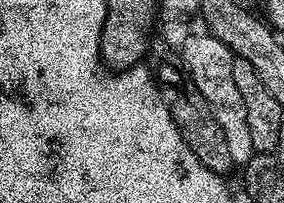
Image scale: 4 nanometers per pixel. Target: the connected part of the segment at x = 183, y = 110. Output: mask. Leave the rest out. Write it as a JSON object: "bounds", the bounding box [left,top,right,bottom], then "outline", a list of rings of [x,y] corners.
{"bounds":[149,40,234,175],"outline":[[[154,40],[149,47],[149,57],[149,63],[154,68],[153,72],[158,84],[165,89],[168,87],[175,89],[173,97],[171,95],[168,102],[169,112],[172,120],[180,129],[181,136],[187,141],[188,147],[195,153],[199,161],[213,172],[220,175],[227,174],[228,170],[234,168],[234,163],[231,161],[231,153],[228,150],[223,129],[220,128],[219,121],[216,120],[215,113],[212,112],[206,97],[200,93],[198,87],[186,73],[180,54],[174,48],[172,50],[165,42]]]}

